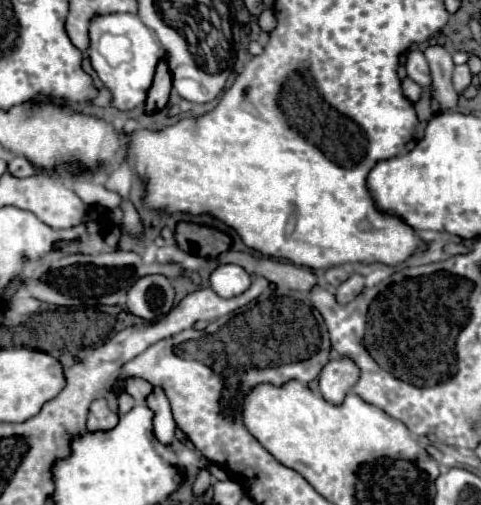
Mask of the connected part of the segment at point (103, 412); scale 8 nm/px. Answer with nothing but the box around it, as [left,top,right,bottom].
[86,399,118,431]

